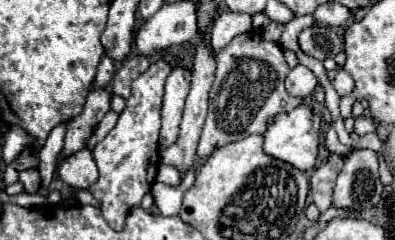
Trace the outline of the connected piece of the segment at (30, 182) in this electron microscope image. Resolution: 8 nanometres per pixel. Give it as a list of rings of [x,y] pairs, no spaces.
[[[28,168],[20,172],[20,182],[24,184],[26,192],[38,192],[40,190],[40,172],[38,168]]]

